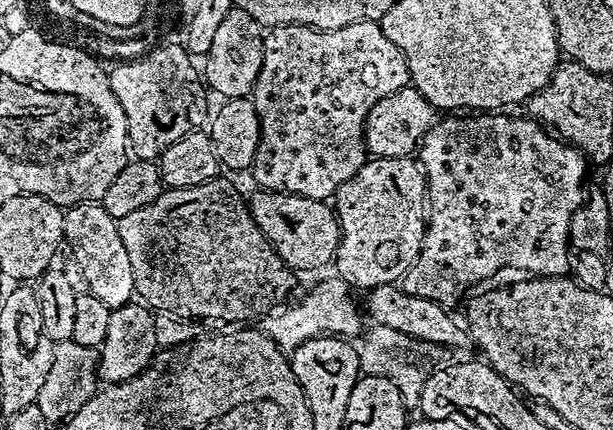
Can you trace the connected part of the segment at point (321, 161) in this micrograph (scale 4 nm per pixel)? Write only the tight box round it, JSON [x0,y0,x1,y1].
[256,22,408,196]

